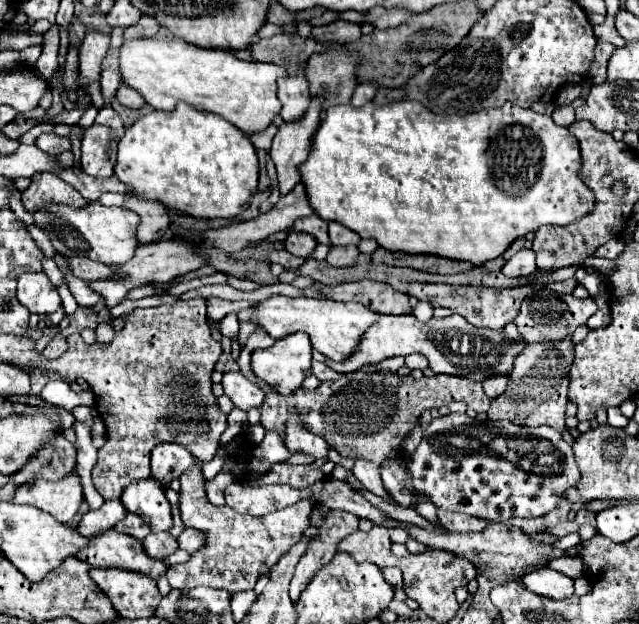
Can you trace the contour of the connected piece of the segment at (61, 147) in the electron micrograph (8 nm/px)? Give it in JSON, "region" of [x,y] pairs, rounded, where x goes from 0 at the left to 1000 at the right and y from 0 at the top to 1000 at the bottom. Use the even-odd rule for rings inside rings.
{"region":[[[64,215],[58,221],[58,234],[64,240],[74,240],[74,247],[95,247],[95,244],[105,244],[111,240],[111,228],[105,221],[95,221],[89,215]]]}

